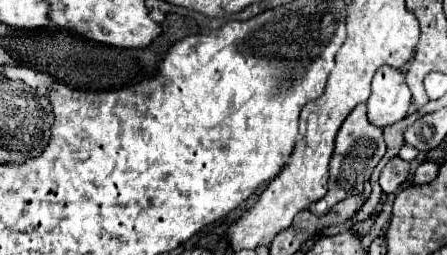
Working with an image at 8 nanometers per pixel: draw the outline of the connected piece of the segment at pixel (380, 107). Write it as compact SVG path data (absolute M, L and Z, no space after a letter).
M384 67L372 81L372 93L368 99L368 121L380 129L398 123L406 117L412 103L412 93L406 85L404 73L392 67Z

